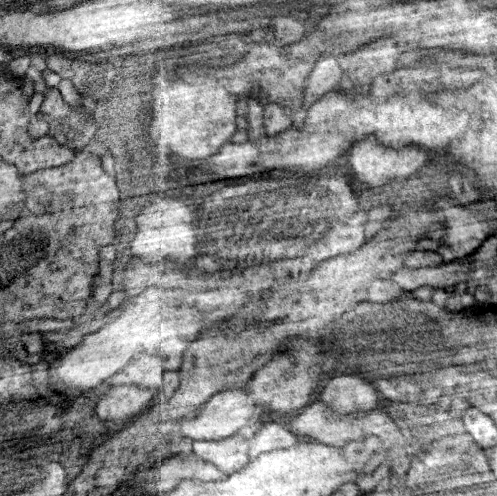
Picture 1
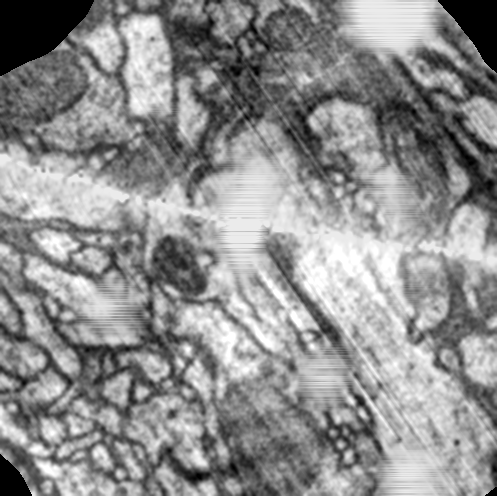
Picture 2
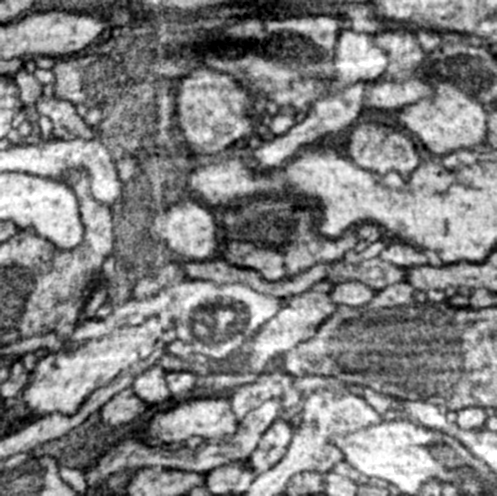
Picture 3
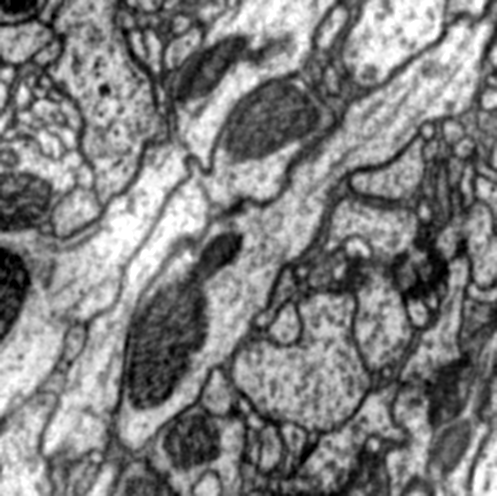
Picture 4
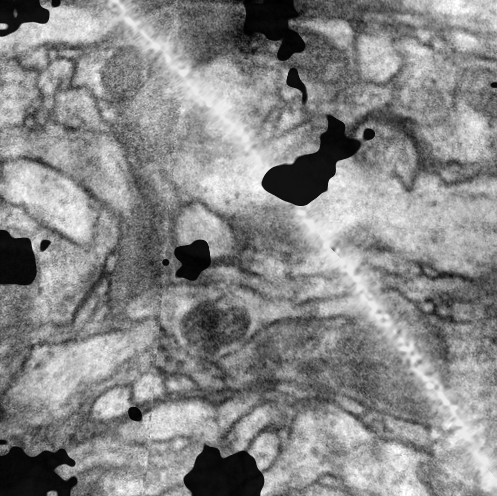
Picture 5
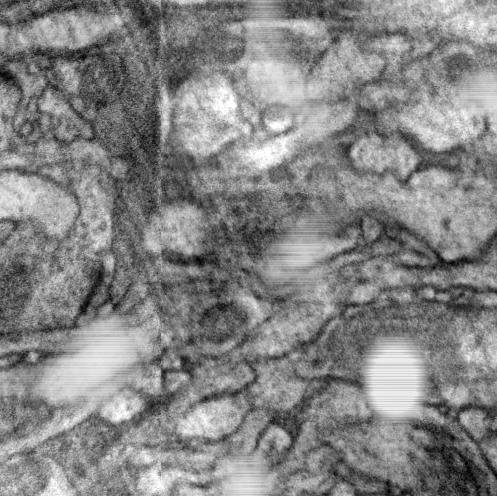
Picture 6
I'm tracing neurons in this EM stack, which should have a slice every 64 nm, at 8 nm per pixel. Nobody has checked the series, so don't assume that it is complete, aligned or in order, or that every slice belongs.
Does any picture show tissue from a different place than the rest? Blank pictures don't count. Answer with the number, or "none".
4

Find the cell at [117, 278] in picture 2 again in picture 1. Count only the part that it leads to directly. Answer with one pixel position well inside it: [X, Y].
[171, 381]

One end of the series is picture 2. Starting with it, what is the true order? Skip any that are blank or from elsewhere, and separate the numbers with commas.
2, 5, 3, 6, 1

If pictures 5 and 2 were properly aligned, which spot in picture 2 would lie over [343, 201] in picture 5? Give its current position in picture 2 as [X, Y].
[358, 299]

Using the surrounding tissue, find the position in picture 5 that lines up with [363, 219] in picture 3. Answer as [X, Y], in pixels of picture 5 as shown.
[359, 223]

